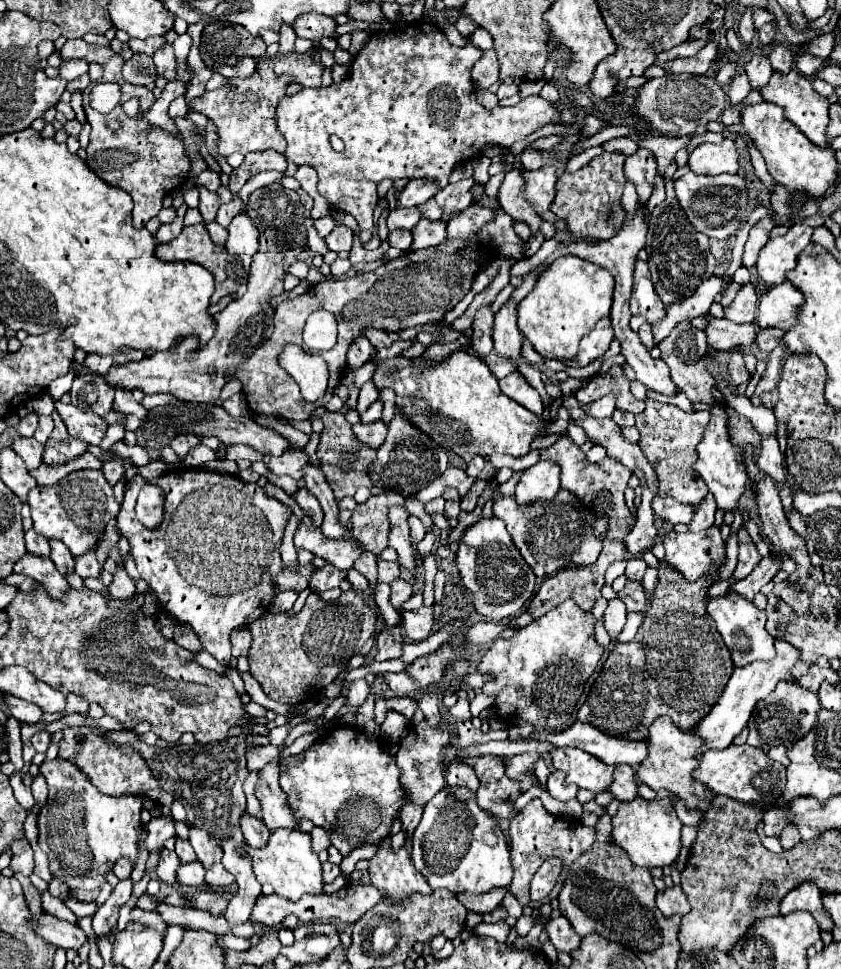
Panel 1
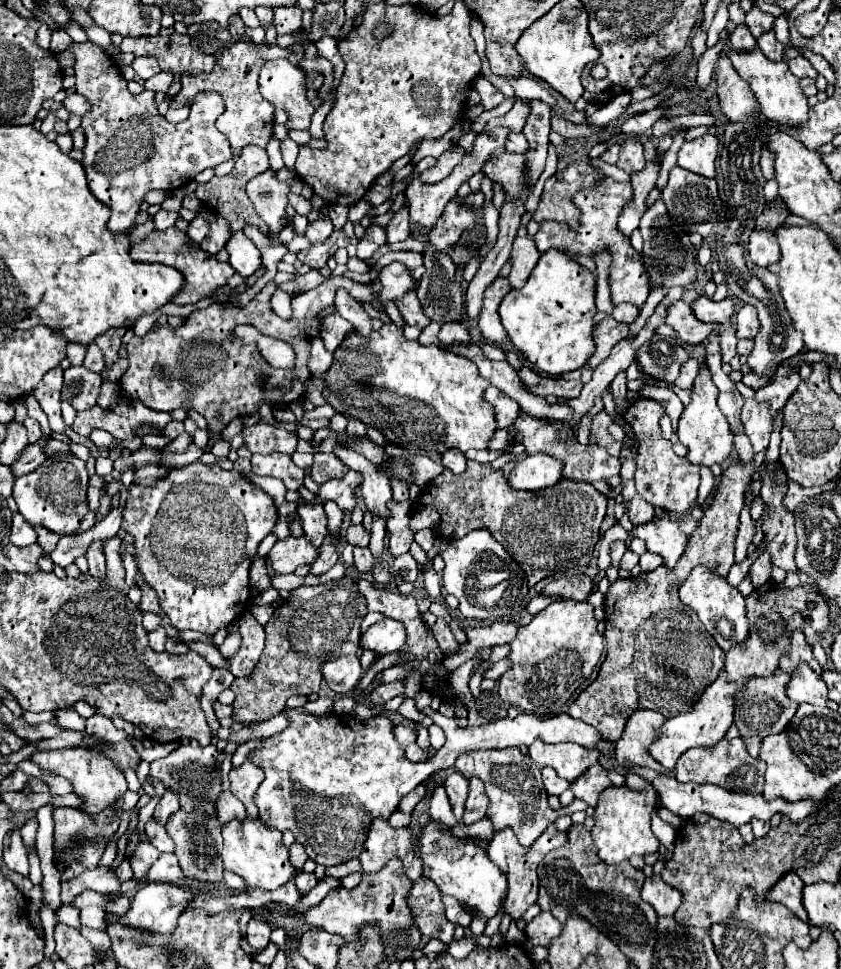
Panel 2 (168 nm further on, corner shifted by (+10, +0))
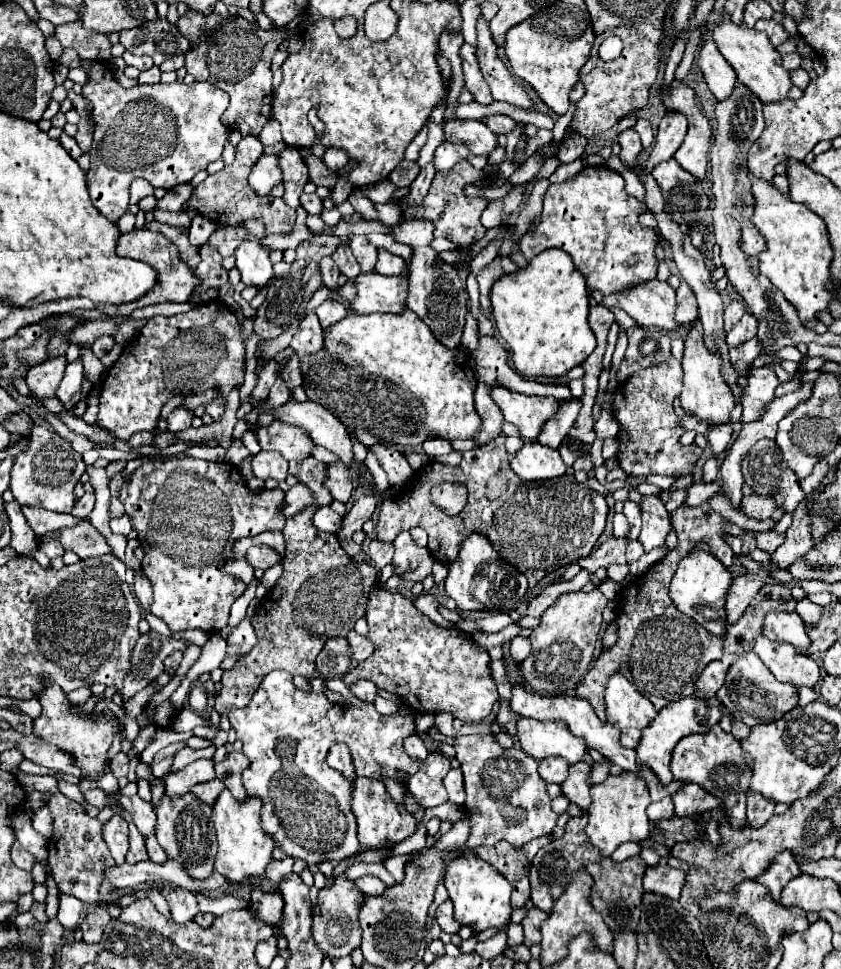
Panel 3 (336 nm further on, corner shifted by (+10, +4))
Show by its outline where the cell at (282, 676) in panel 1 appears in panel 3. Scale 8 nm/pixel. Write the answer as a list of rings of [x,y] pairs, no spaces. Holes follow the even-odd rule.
[[[310,457],[290,461],[288,465],[290,475],[314,493],[314,503],[285,523],[282,531],[286,542],[284,573],[252,615],[258,645],[242,655],[238,663],[222,675],[222,691],[216,695],[214,703],[214,709],[220,715],[226,715],[230,707],[246,707],[258,689],[258,683],[274,669],[284,669],[292,675],[312,679],[314,659],[322,649],[322,643],[326,643],[330,635],[342,635],[342,629],[352,629],[354,623],[366,615],[368,593],[378,577],[378,571],[372,565],[354,563],[352,557],[342,551],[334,535],[322,533],[312,525],[314,513],[334,501],[330,491],[324,487],[326,463]]]

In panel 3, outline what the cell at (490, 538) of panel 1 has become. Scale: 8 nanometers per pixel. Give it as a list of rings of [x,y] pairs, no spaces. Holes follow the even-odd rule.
[[[472,533],[460,547],[460,553],[454,563],[448,567],[448,577],[444,581],[446,593],[456,601],[460,611],[512,611],[518,609],[522,599],[528,591],[526,577],[516,569],[510,567],[500,555],[490,547],[484,535]]]

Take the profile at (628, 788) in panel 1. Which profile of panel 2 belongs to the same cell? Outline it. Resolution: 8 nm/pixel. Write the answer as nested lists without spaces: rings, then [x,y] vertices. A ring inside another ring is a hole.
[[[594,765],[590,767],[590,771],[586,771],[586,775],[582,775],[582,779],[578,779],[578,783],[574,783],[570,789],[574,791],[574,795],[582,801],[586,801],[588,805],[596,805],[598,803],[598,795],[600,791],[604,791],[606,787],[610,787],[610,779],[608,779],[608,771],[602,765]]]

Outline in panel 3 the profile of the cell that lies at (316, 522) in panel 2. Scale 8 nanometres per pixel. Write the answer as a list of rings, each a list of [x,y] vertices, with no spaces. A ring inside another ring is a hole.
[[[322,507],[314,515],[314,527],[326,533],[338,533],[342,529],[342,517],[334,513],[330,507]]]

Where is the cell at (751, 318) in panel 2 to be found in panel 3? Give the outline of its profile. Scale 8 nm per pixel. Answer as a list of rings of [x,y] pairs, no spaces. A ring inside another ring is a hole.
[[[744,313],[742,319],[726,333],[726,345],[728,347],[738,347],[738,345],[746,343],[748,339],[756,337],[756,331],[758,331],[758,323],[756,323],[754,315]]]

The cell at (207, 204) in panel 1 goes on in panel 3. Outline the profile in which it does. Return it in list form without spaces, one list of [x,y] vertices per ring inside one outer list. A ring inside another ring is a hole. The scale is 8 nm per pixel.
[[[196,215],[194,221],[192,221],[192,227],[190,227],[190,243],[194,247],[202,247],[214,231],[216,231],[216,225],[210,223],[210,219],[206,219],[202,215]]]

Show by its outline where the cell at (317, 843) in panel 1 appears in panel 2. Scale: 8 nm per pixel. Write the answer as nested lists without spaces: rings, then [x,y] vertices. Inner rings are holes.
[[[294,843],[294,845],[290,847],[290,861],[294,861],[294,865],[296,865],[298,869],[302,869],[302,865],[306,863],[306,859],[308,859],[308,855],[306,855],[302,843]]]

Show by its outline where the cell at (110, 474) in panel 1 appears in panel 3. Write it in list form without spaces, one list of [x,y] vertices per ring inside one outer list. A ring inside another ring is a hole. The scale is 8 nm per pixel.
[[[84,493],[84,497],[74,505],[74,509],[70,511],[70,515],[78,517],[78,519],[86,519],[90,515],[90,511],[94,509],[94,493]]]

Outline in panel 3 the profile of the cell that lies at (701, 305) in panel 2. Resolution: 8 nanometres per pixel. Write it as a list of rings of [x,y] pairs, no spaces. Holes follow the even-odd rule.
[[[682,281],[680,287],[676,289],[676,323],[678,325],[690,325],[696,317],[698,317],[698,305],[696,305],[696,297],[690,291],[688,283]]]

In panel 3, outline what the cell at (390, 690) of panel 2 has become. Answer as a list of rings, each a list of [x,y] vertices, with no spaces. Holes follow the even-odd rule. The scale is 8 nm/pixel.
[[[356,681],[356,683],[354,683],[354,685],[350,685],[348,689],[352,691],[352,695],[354,695],[354,697],[358,697],[360,701],[366,701],[366,703],[372,703],[372,701],[374,701],[374,697],[378,695],[376,685],[374,685],[374,683],[370,683],[370,681]]]

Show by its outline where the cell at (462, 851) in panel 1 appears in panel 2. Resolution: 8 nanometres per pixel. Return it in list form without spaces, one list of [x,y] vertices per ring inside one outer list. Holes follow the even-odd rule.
[[[428,817],[426,825],[420,827],[416,843],[424,867],[422,875],[432,879],[440,887],[442,895],[456,897],[462,905],[474,909],[476,915],[484,915],[488,919],[500,909],[502,899],[508,893],[508,881],[504,873],[498,871],[498,867],[490,861],[486,849],[480,847],[472,837],[460,839],[452,835],[450,827],[444,827]]]

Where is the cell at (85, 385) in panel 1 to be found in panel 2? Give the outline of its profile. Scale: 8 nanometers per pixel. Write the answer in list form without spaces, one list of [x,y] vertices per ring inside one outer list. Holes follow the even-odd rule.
[[[68,367],[64,371],[62,401],[68,401],[76,411],[86,411],[96,405],[100,387],[102,387],[100,373],[92,373],[84,367]]]

